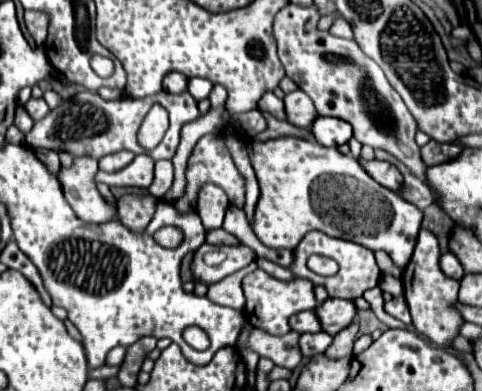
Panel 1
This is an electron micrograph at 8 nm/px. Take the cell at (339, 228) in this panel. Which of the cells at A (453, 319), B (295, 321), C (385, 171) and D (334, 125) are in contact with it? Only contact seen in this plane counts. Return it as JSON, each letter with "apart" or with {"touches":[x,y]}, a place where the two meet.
{"A":{"touches":[414,247]},"B":"apart","C":{"touches":[374,179]},"D":{"touches":[320,143]}}

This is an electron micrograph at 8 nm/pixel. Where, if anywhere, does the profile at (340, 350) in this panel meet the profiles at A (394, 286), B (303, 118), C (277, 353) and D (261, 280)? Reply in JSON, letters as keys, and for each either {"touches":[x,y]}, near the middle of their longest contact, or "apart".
{"A":"apart","B":"apart","C":"apart","D":"apart"}

